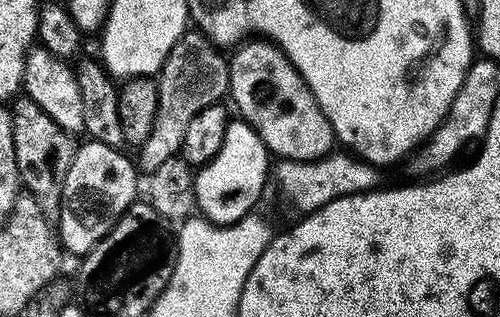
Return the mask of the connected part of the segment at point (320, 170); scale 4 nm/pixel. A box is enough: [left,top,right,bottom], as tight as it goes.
[273,152,385,214]

